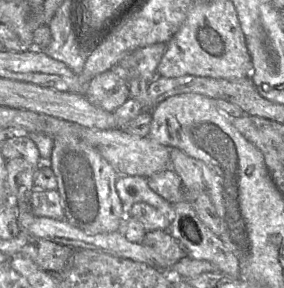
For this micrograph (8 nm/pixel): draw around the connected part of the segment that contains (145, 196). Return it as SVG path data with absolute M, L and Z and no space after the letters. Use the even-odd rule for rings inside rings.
M118 174L115 186L125 209L125 215L133 204L143 202L163 213L172 222L172 204L155 193L147 183L147 178L138 175Z

